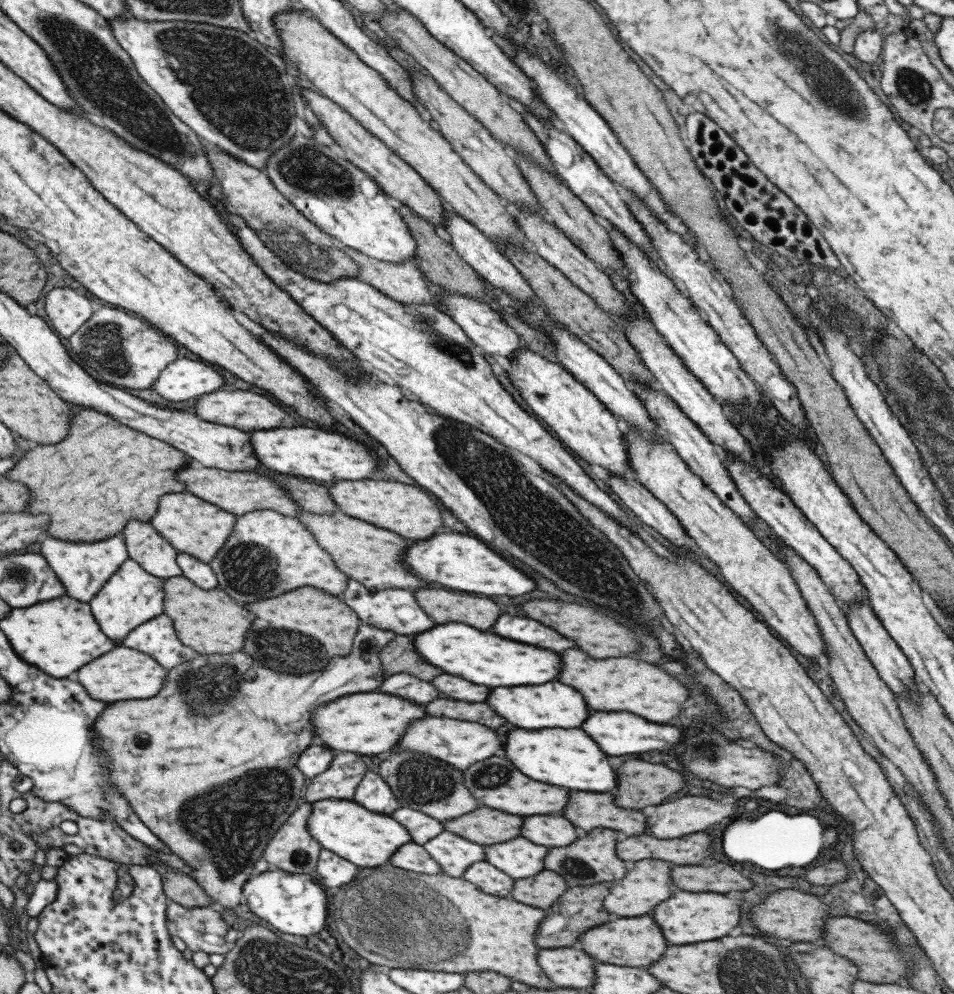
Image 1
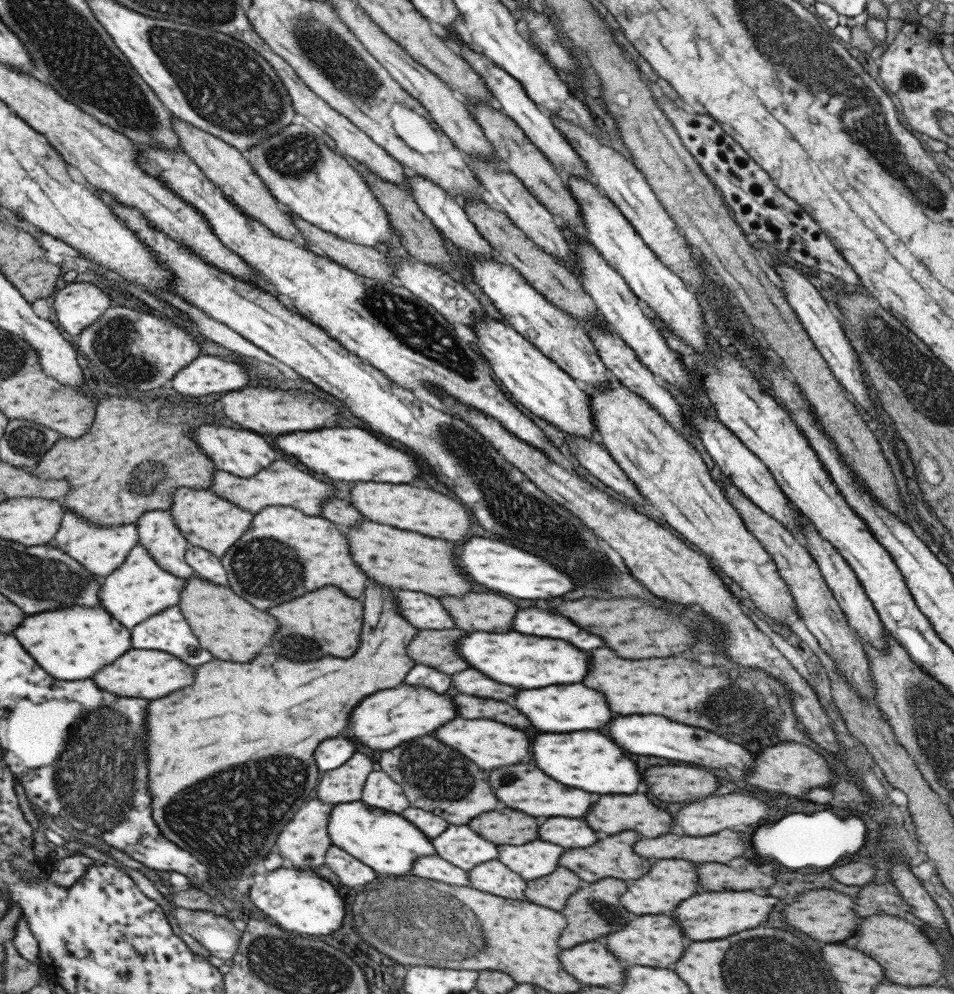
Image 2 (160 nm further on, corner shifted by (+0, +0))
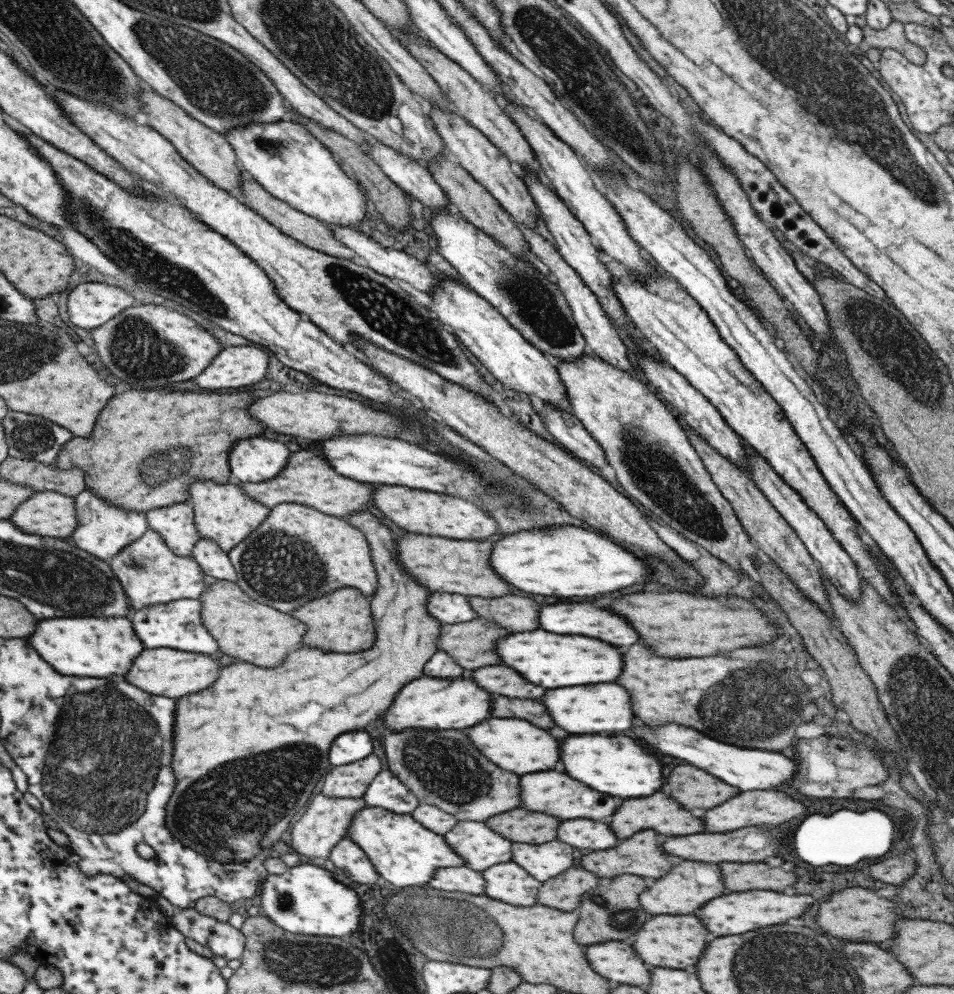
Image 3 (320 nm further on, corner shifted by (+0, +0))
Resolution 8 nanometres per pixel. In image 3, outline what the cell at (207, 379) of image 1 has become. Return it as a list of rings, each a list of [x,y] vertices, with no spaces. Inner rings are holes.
[[[257,344],[225,347],[219,351],[219,356],[215,356],[215,362],[206,366],[205,370],[196,376],[197,380],[191,381],[197,382],[197,386],[205,390],[219,390],[219,388],[223,390],[223,388],[239,388],[255,384],[266,378],[267,360],[270,358],[269,352]]]

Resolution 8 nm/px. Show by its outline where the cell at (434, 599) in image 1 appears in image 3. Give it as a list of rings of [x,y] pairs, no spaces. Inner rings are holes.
[[[512,594],[495,598],[467,596],[467,602],[478,617],[491,619],[510,633],[540,626],[540,607],[527,597]]]

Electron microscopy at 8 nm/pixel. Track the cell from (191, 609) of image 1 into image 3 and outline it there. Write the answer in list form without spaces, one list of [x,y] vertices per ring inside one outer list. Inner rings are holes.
[[[208,580],[197,599],[203,626],[215,640],[219,652],[260,668],[279,667],[293,648],[301,646],[301,638],[307,630],[305,624],[291,618],[289,614],[251,600],[237,583]]]

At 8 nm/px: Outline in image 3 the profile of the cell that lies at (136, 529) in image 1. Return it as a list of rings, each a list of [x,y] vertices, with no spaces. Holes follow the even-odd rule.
[[[188,502],[146,510],[148,528],[157,531],[170,551],[177,556],[191,554],[193,545],[200,539],[194,523],[192,506]]]

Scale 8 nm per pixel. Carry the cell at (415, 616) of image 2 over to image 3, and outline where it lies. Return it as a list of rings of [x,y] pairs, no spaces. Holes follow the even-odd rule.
[[[446,592],[428,594],[426,609],[441,624],[466,623],[478,617],[466,596]]]

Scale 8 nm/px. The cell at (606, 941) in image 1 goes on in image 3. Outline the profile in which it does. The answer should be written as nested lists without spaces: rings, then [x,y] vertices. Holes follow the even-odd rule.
[[[653,916],[629,939],[637,956],[649,968],[692,970],[706,948],[705,928],[695,916]]]

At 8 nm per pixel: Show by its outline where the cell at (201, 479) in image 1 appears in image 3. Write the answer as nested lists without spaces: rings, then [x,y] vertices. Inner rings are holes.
[[[303,444],[299,452],[290,454],[283,470],[275,478],[263,482],[239,482],[237,486],[267,508],[279,503],[299,503],[323,514],[342,518],[358,510],[367,510],[368,506],[372,505],[372,490],[375,487],[371,483],[362,483],[341,476],[331,468],[323,453],[309,444]]]

